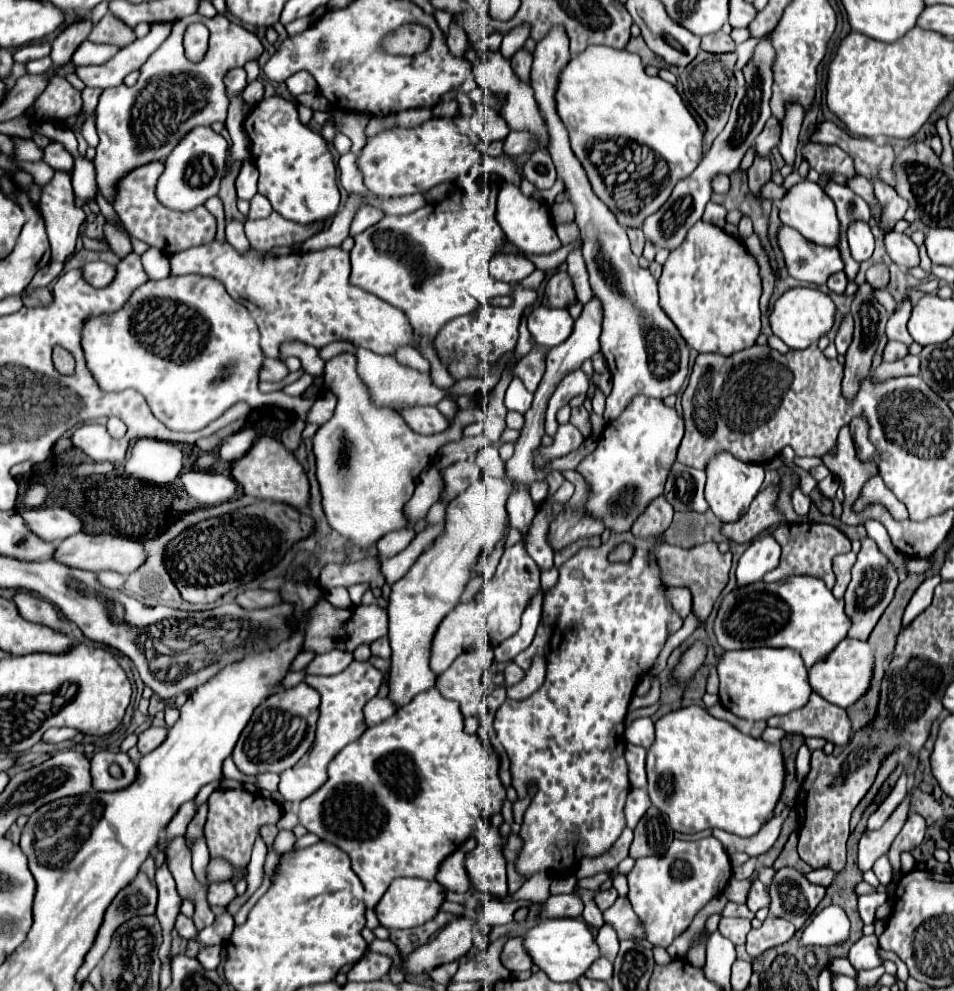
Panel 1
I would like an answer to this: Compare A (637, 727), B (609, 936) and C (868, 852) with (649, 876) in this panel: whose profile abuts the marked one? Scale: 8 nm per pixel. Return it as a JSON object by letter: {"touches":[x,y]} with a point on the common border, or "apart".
{"A":"apart","B":"apart","C":"apart"}

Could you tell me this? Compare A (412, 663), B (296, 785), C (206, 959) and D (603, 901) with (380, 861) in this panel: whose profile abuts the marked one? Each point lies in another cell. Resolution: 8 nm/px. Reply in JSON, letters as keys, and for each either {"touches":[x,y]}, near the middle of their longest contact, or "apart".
{"A":{"touches":[414,697]},"B":{"touches":[328,765]},"C":"apart","D":"apart"}

